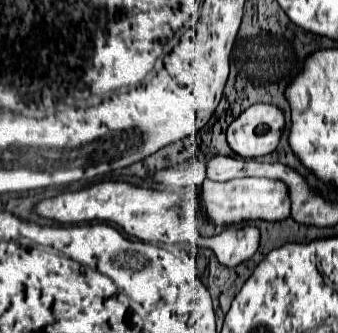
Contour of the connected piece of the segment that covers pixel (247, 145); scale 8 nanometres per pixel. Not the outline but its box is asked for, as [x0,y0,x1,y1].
[226,103,284,159]

